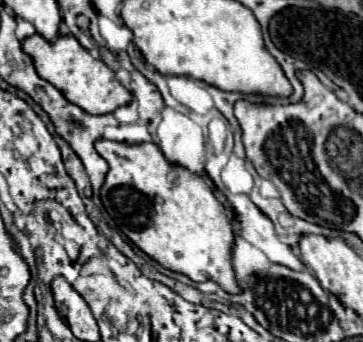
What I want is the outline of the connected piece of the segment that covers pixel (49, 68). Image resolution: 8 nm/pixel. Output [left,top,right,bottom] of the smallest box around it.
[22,35,132,115]

